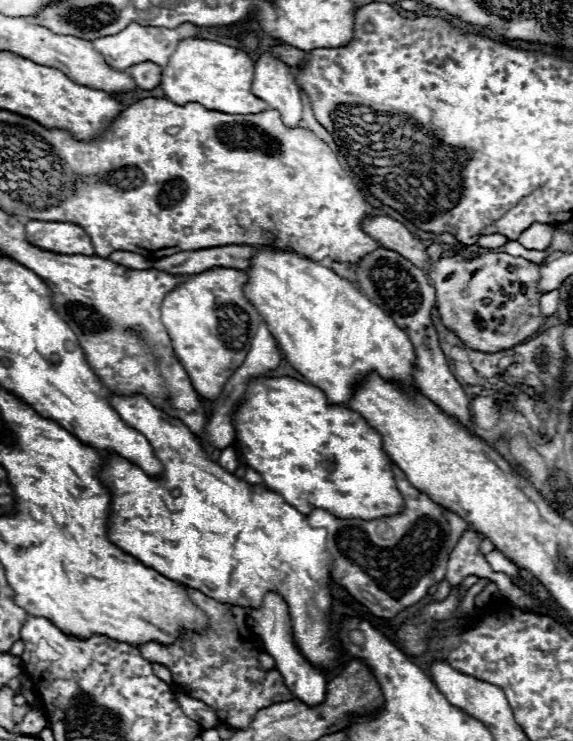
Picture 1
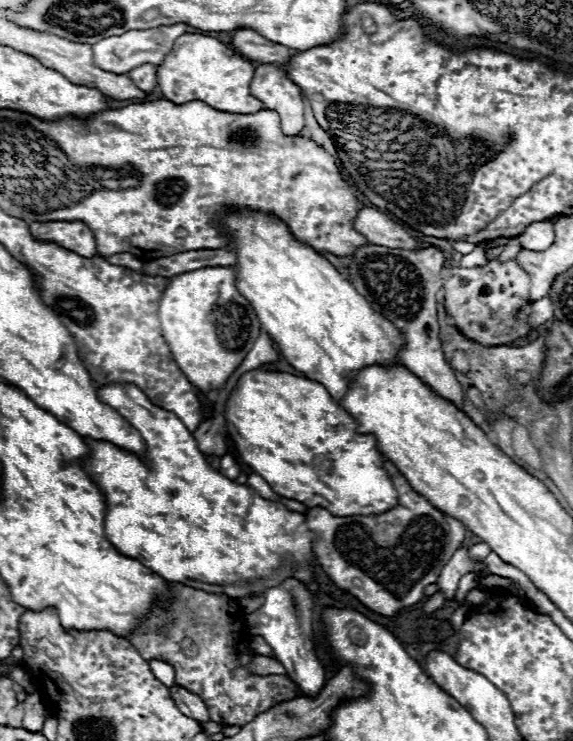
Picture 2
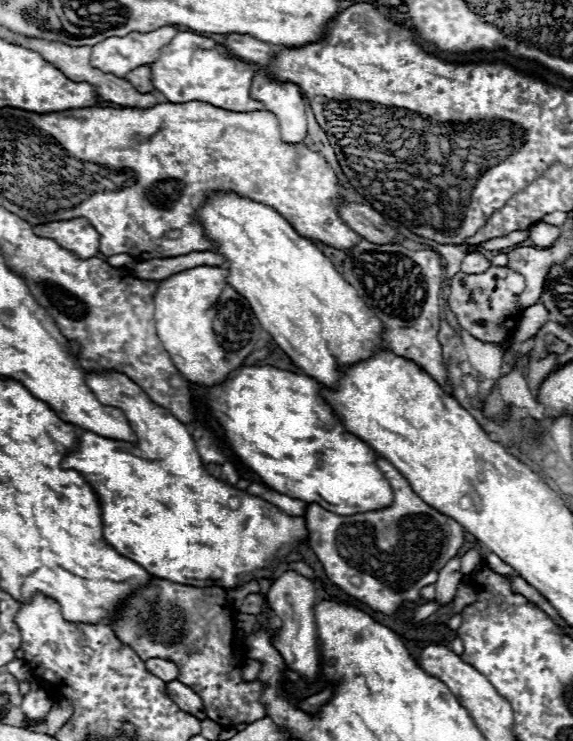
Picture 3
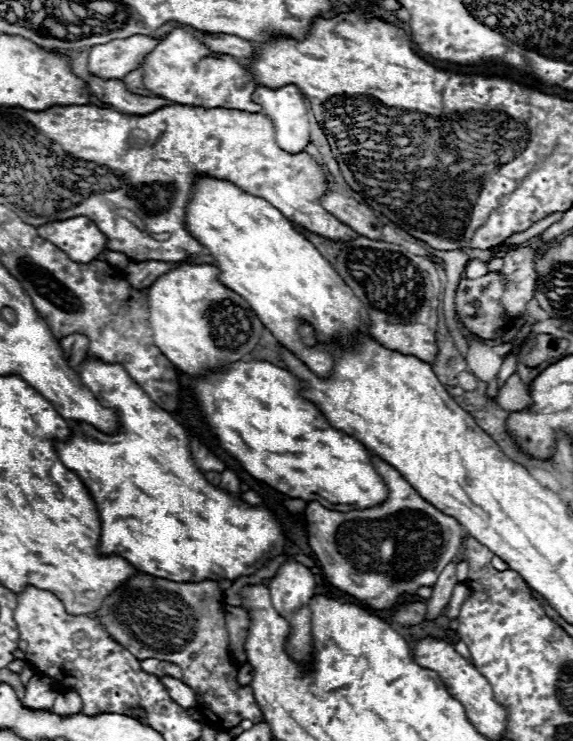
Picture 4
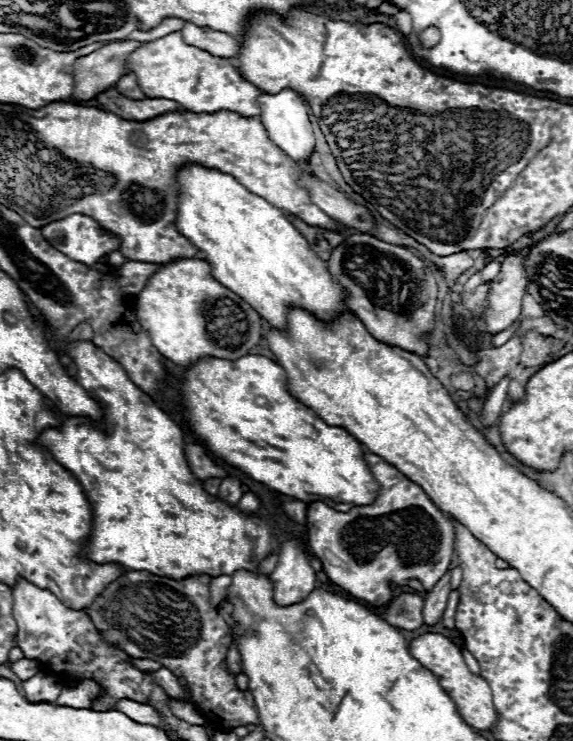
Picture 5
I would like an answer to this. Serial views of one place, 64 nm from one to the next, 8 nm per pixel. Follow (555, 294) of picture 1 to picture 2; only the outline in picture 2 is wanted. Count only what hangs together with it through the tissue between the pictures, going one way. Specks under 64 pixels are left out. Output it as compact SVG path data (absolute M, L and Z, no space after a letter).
M540 298L540 300L536 300L536 302L532 304L532 308L534 308L534 312L532 312L532 316L530 316L532 328L538 328L540 324L544 324L546 320L552 320L552 316L554 316L554 304L552 304L550 298Z

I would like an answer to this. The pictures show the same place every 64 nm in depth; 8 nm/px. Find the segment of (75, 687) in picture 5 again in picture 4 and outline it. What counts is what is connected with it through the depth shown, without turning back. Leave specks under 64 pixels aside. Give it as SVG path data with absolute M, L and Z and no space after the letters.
M64 692L64 694L60 694L56 698L54 706L52 706L54 714L58 714L62 718L76 714L80 708L82 708L82 702L80 702L80 696L76 692Z

